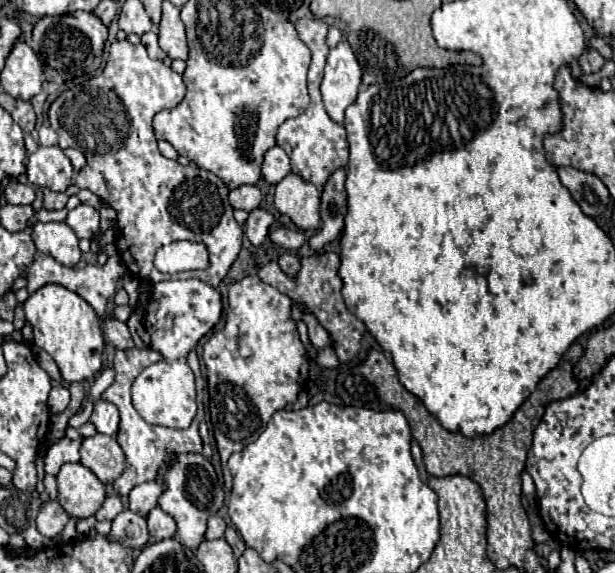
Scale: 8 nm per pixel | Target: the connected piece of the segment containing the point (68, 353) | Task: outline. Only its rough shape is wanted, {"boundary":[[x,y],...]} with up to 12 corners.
{"boundary":[[61,284],[23,302],[63,386],[101,370],[95,310]]}

